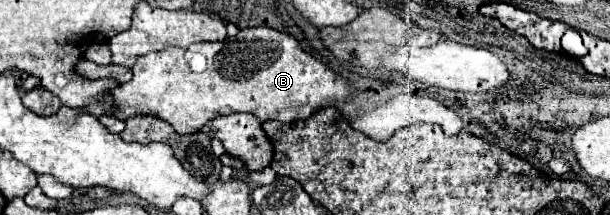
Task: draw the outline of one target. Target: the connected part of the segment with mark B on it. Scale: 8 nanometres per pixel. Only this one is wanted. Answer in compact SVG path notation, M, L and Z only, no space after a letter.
M266 26L244 28L236 36L226 38L222 42L196 42L188 48L174 46L170 50L146 54L136 60L136 64L132 66L132 72L134 76L130 82L118 84L112 90L98 94L82 110L94 116L110 114L118 120L126 120L136 114L158 116L166 120L176 132L194 134L194 132L200 132L200 128L212 118L234 114L234 112L250 112L260 122L306 120L310 118L314 110L322 108L322 104L332 102L332 100L346 100L352 92L346 80L336 76L320 60L306 54L292 36L266 28Z

